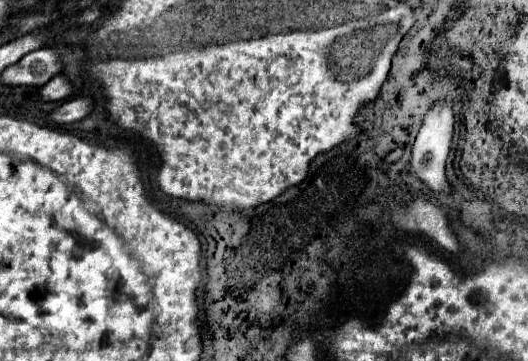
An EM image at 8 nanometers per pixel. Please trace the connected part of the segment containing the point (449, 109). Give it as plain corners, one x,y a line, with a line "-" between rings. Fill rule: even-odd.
447,99
435,101
433,107
427,111
421,127
419,127
419,135
415,139
413,145
413,159
411,159
411,167
413,173
425,181
433,191
449,191
447,179
445,179
445,161
451,149
451,139
453,139
453,127
455,127
455,113
453,113
453,103

